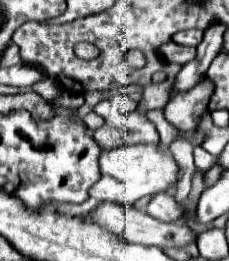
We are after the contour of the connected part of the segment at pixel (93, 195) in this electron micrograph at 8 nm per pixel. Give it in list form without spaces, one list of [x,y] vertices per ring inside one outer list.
[[[131,145],[131,147],[119,147],[111,151],[103,151],[99,157],[99,169],[101,177],[99,181],[89,189],[89,197],[81,205],[51,205],[55,211],[69,215],[69,217],[87,217],[99,203],[111,201],[123,207],[131,207],[137,199],[153,193],[161,193],[167,187],[175,185],[181,177],[181,169],[175,163],[173,155],[155,145]]]

